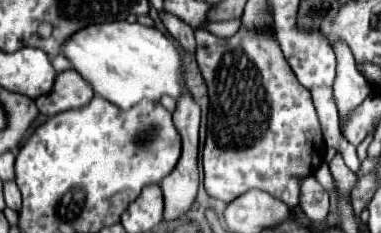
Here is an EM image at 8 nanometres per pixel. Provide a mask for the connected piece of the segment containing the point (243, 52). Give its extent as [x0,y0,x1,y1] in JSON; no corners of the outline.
[194,29,324,209]

